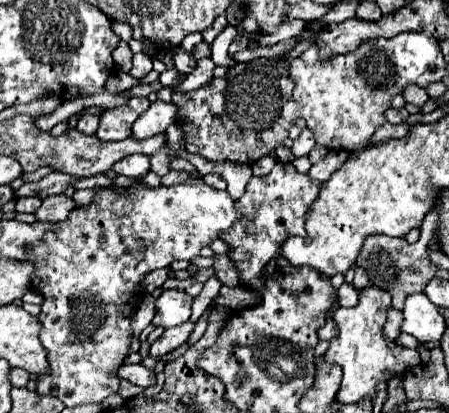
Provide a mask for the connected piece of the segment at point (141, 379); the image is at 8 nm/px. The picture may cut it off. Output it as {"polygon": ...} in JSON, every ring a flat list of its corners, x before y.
{"polygon":[[123,363,119,369,117,369,117,377,119,379,127,379,139,387,149,387,149,385,155,385,155,373,147,367,143,367,141,363,139,365,131,365,131,363]]}

